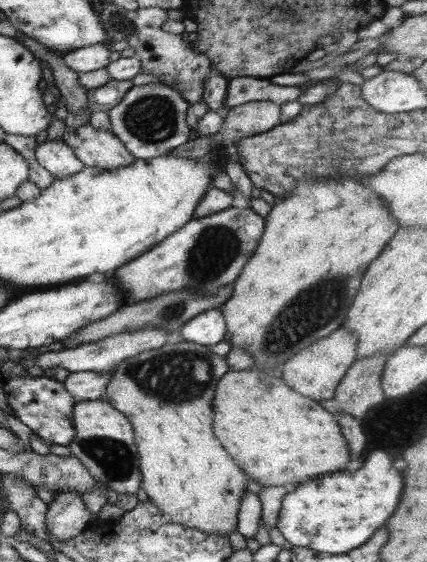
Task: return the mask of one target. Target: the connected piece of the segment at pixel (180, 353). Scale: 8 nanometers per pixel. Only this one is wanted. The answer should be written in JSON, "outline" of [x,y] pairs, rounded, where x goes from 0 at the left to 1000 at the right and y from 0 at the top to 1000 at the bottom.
{"outline":[[[426,607],[410,612],[389,610],[384,616],[340,623],[323,630],[309,632],[297,639],[286,639],[286,644],[276,646],[262,662],[262,671],[248,685],[248,696],[239,712],[262,719],[272,730],[279,730],[304,747],[314,762],[316,790],[326,808],[326,835],[328,845],[333,845],[330,867],[342,874],[347,886],[403,931],[431,934],[445,940],[459,940],[478,948],[536,952],[557,932],[557,911],[562,907],[562,897],[567,883],[581,874],[576,858],[576,843],[553,829],[553,822],[543,819],[543,811],[515,794],[515,786],[506,783],[501,769],[496,769],[496,701],[501,701],[501,690],[506,690],[506,680],[534,662],[536,651],[527,635],[513,633],[501,628],[496,616],[478,616],[464,610]]]}

